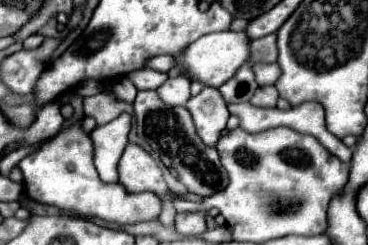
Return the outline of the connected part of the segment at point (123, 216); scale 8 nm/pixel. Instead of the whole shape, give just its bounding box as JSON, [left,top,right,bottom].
[18,122,162,226]

